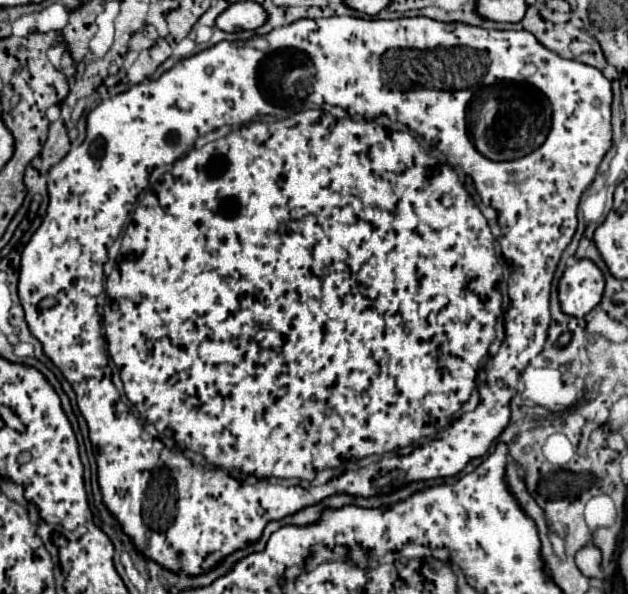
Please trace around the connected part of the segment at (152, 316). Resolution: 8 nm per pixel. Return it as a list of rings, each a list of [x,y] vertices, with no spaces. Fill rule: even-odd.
[[[332,16],[332,18],[318,18],[318,20],[298,20],[298,22],[294,22],[294,24],[288,24],[288,26],[282,26],[282,28],[276,28],[276,30],[274,30],[274,32],[270,32],[270,34],[268,34],[268,50],[264,50],[264,52],[262,52],[262,50],[256,50],[256,48],[250,48],[250,46],[238,46],[238,48],[236,48],[236,44],[232,44],[232,42],[228,42],[228,44],[216,44],[216,46],[212,46],[212,48],[208,48],[208,50],[204,50],[204,52],[200,52],[200,54],[196,54],[196,56],[190,56],[190,58],[184,58],[184,60],[180,60],[180,62],[178,62],[178,64],[176,64],[176,66],[174,66],[174,68],[170,68],[170,70],[168,70],[168,72],[164,72],[164,74],[162,74],[162,76],[160,76],[160,78],[158,78],[158,80],[146,80],[146,82],[140,82],[140,84],[136,84],[136,86],[132,86],[132,88],[130,88],[130,90],[126,90],[126,92],[122,92],[122,94],[118,94],[118,96],[114,96],[114,98],[110,98],[110,100],[102,100],[102,102],[100,102],[100,104],[98,104],[98,106],[96,106],[96,108],[94,108],[94,110],[92,110],[92,112],[90,112],[90,114],[88,114],[88,124],[86,124],[86,138],[84,138],[84,142],[82,142],[82,144],[80,144],[80,146],[78,146],[78,148],[74,148],[74,150],[72,150],[72,152],[70,152],[70,154],[68,154],[68,156],[66,156],[66,158],[62,158],[62,160],[60,160],[60,162],[58,162],[58,164],[56,164],[56,166],[52,166],[52,168],[50,168],[50,172],[48,172],[48,192],[50,192],[50,204],[48,204],[48,212],[46,212],[46,216],[44,216],[44,220],[42,220],[42,226],[40,226],[40,228],[38,228],[38,230],[36,230],[36,232],[34,232],[34,236],[32,236],[32,238],[30,238],[30,242],[28,242],[28,244],[26,244],[26,248],[24,248],[24,252],[22,252],[22,262],[20,262],[20,282],[18,282],[18,294],[20,294],[20,302],[22,302],[22,306],[24,306],[24,312],[26,312],[26,322],[28,322],[28,326],[30,326],[30,332],[32,332],[32,334],[34,334],[34,336],[36,336],[36,338],[38,338],[38,340],[40,340],[40,342],[42,342],[42,348],[44,348],[44,354],[46,354],[46,356],[48,356],[48,358],[50,358],[50,360],[52,360],[52,362],[54,362],[54,364],[56,364],[56,366],[58,366],[58,368],[60,368],[60,370],[62,370],[62,374],[64,374],[64,376],[66,376],[66,380],[68,380],[68,382],[72,382],[72,388],[74,388],[74,392],[76,392],[76,396],[78,396],[78,406],[80,406],[80,412],[82,412],[82,416],[84,416],[84,418],[86,418],[86,422],[88,422],[88,428],[90,428],[90,442],[92,442],[92,444],[94,444],[94,446],[96,446],[96,448],[98,448],[98,446],[100,446],[100,448],[98,448],[98,456],[96,456],[96,462],[98,462],[98,484],[100,484],[100,490],[102,490],[102,496],[104,496],[104,504],[106,504],[106,506],[108,506],[108,510],[110,510],[110,512],[112,512],[112,514],[114,514],[114,516],[116,516],[116,518],[118,518],[118,522],[120,522],[120,524],[122,524],[122,528],[124,528],[124,532],[126,532],[126,534],[128,534],[128,536],[130,536],[130,538],[132,538],[132,540],[134,540],[134,544],[136,544],[136,548],[138,548],[138,552],[142,552],[142,554],[144,554],[144,556],[146,556],[146,558],[150,558],[150,560],[154,560],[154,562],[158,562],[158,564],[160,564],[160,566],[164,566],[164,568],[168,568],[168,570],[172,570],[172,572],[184,572],[184,574],[202,574],[202,572],[204,572],[204,570],[202,570],[202,562],[204,562],[204,560],[206,560],[206,556],[208,556],[208,554],[210,554],[210,552],[212,552],[212,548],[218,548],[218,550],[222,550],[222,556],[228,556],[228,554],[230,554],[230,552],[234,552],[234,550],[238,550],[238,548],[244,548],[244,546],[246,546],[246,544],[248,544],[248,542],[254,542],[254,540],[258,540],[258,538],[260,538],[260,534],[262,534],[262,528],[264,528],[264,526],[266,526],[266,524],[268,524],[268,522],[270,522],[270,520],[280,520],[280,518],[284,518],[284,516],[288,516],[288,514],[294,514],[294,512],[298,512],[298,510],[302,510],[302,508],[306,508],[306,506],[310,506],[310,504],[316,504],[316,502],[320,502],[320,500],[322,500],[322,498],[326,498],[326,496],[330,496],[330,494],[340,494],[340,493],[348,493],[348,494],[352,494],[352,495],[353,495],[353,496],[364,496],[364,497],[370,497],[370,496],[371,496],[371,495],[373,495],[373,489],[372,489],[372,479],[374,479],[374,478],[377,478],[377,477],[379,477],[379,476],[380,476],[380,475],[381,475],[381,473],[382,473],[382,471],[385,471],[385,472],[387,472],[387,471],[392,471],[392,470],[395,470],[395,469],[398,469],[398,470],[402,470],[402,472],[406,472],[406,476],[408,476],[408,480],[432,480],[432,478],[446,478],[446,476],[456,476],[456,474],[458,474],[458,472],[460,472],[460,470],[462,470],[462,468],[464,468],[464,466],[466,466],[466,464],[468,464],[468,462],[470,462],[470,460],[472,460],[472,458],[478,458],[478,456],[484,456],[484,454],[486,454],[486,452],[488,452],[488,448],[490,448],[490,444],[492,444],[492,442],[494,442],[494,440],[496,440],[496,438],[498,438],[498,436],[500,436],[500,432],[502,432],[502,430],[504,430],[504,428],[506,428],[506,424],[508,424],[508,420],[510,420],[510,398],[512,398],[512,396],[514,396],[514,394],[516,394],[516,382],[518,382],[518,376],[520,376],[520,374],[522,374],[522,370],[524,370],[524,368],[526,368],[526,364],[528,364],[528,362],[530,362],[530,360],[532,360],[532,358],[534,358],[534,356],[536,356],[536,354],[538,354],[538,352],[540,352],[540,350],[542,350],[542,346],[544,346],[544,342],[546,342],[546,332],[548,332],[548,326],[550,326],[550,308],[548,308],[548,298],[550,298],[550,284],[552,284],[552,274],[554,274],[554,270],[556,270],[556,264],[558,264],[558,260],[560,260],[560,256],[562,256],[562,252],[564,252],[564,248],[566,248],[566,246],[568,246],[568,244],[570,244],[570,240],[572,240],[572,236],[574,236],[574,232],[576,232],[576,210],[578,210],[578,202],[580,202],[580,196],[582,196],[582,192],[584,192],[584,190],[586,190],[586,188],[588,188],[588,186],[590,186],[590,184],[592,184],[592,180],[594,180],[594,176],[596,176],[596,170],[598,170],[598,166],[600,166],[600,162],[602,162],[602,158],[604,158],[604,154],[606,154],[606,152],[608,152],[608,150],[610,150],[610,146],[612,146],[612,128],[610,128],[610,104],[612,104],[612,90],[610,90],[610,82],[608,82],[608,80],[606,80],[606,78],[604,78],[604,74],[602,74],[602,72],[600,72],[600,70],[598,70],[598,68],[594,68],[594,66],[588,66],[588,64],[582,64],[582,62],[576,62],[576,60],[566,60],[566,58],[562,58],[562,56],[558,56],[558,54],[554,54],[554,52],[552,52],[552,50],[548,50],[548,48],[544,48],[544,46],[542,46],[542,44],[540,44],[540,42],[538,42],[538,40],[536,40],[536,38],[534,38],[534,36],[532,36],[532,34],[530,34],[530,32],[526,32],[526,30],[518,30],[518,32],[516,32],[516,30],[484,30],[484,28],[478,28],[478,26],[468,26],[468,24],[458,24],[458,22],[454,22],[454,24],[446,24],[446,22],[436,22],[436,20],[430,20],[430,18],[400,18],[400,20],[364,20],[364,18],[354,18],[354,16],[340,16],[340,18],[338,18],[338,16]],[[414,76],[418,76],[418,78],[420,78],[420,80],[442,80],[442,82],[444,82],[444,88],[454,88],[454,92],[448,92],[448,90],[428,90],[428,88],[416,88],[416,90],[414,90],[414,82],[408,82],[408,78],[414,78]],[[480,86],[482,86],[482,88],[490,88],[490,92],[492,92],[492,96],[490,96],[490,100],[486,100],[486,102],[484,102],[484,106],[482,106],[482,112],[480,112],[480,118],[478,118],[478,124],[476,124],[476,126],[474,126],[474,130],[472,130],[472,136],[474,136],[474,144],[476,144],[476,148],[478,148],[478,151],[477,151],[477,150],[476,150],[476,148],[474,148],[474,144],[472,144],[472,140],[470,140],[470,136],[469,136],[469,132],[468,132],[468,130],[469,130],[469,127],[468,127],[468,125],[467,125],[467,121],[466,121],[466,110],[467,110],[467,107],[468,107],[468,102],[470,102],[470,98],[472,98],[472,96],[474,96],[474,94],[476,94],[476,92],[478,92],[478,88],[480,88]],[[324,102],[326,102],[326,104],[332,104],[332,106],[340,106],[340,108],[344,108],[344,110],[346,110],[346,112],[348,112],[348,118],[344,118],[344,120],[338,120],[338,118],[334,118],[334,116],[332,116],[332,114],[328,114],[328,112],[324,112],[324,110],[320,110],[320,106],[322,106],[322,104],[324,104]],[[380,114],[382,114],[382,116],[388,116],[388,118],[390,118],[390,120],[392,120],[392,122],[400,122],[400,124],[404,124],[404,126],[406,126],[406,128],[408,128],[408,130],[410,130],[410,132],[400,132],[400,130],[388,130],[388,128],[384,128],[384,126],[382,126],[382,124],[378,124],[378,122],[374,122],[374,120],[372,120],[372,118],[378,118],[378,116],[380,116]],[[522,114],[528,114],[528,118],[536,118],[536,120],[538,120],[538,128],[536,128],[536,122],[534,122],[534,124],[532,124],[532,122],[528,122],[528,118],[522,118]],[[264,116],[276,116],[276,118],[278,118],[278,120],[276,120],[276,122],[254,122],[254,120],[260,120],[260,118],[264,118]],[[222,126],[230,126],[230,128],[232,128],[232,132],[230,132],[230,134],[228,134],[228,136],[226,136],[226,138],[220,138],[220,140],[216,140],[216,142],[212,142],[212,144],[206,144],[206,146],[202,146],[202,148],[198,148],[198,150],[196,150],[196,148],[194,148],[194,142],[196,142],[196,138],[198,138],[198,136],[204,136],[204,134],[210,134],[210,132],[214,132],[214,130],[218,130],[218,128],[222,128]],[[418,138],[426,138],[426,140],[424,140],[424,142],[426,142],[426,144],[430,144],[430,146],[434,146],[434,148],[438,148],[438,142],[440,142],[440,146],[442,146],[442,153],[443,153],[443,154],[444,154],[444,155],[445,155],[445,157],[446,157],[446,159],[447,159],[447,162],[448,162],[448,163],[449,163],[449,164],[444,164],[444,166],[442,166],[442,164],[440,164],[440,163],[442,163],[442,162],[438,162],[438,160],[436,160],[436,158],[432,158],[432,156],[428,156],[428,154],[426,154],[426,150],[424,150],[424,148],[422,148],[422,144],[420,144],[420,142],[418,142]],[[482,154],[484,154],[484,156],[514,156],[514,158],[518,158],[518,160],[514,160],[514,158],[506,158],[506,160],[510,160],[510,162],[494,162],[494,160],[488,160],[488,158],[484,158],[484,156],[482,156]],[[460,168],[462,168],[462,170],[464,170],[464,172],[466,172],[466,176],[468,176],[468,178],[470,178],[470,180],[472,180],[472,182],[474,182],[474,188],[476,188],[476,192],[478,192],[478,196],[480,196],[480,198],[482,198],[482,202],[484,202],[484,204],[483,204],[483,203],[482,203],[482,206],[481,206],[481,207],[482,207],[482,208],[481,208],[481,209],[482,209],[482,213],[483,213],[483,215],[484,215],[484,216],[485,216],[485,217],[486,217],[486,218],[487,218],[487,220],[488,220],[488,222],[486,222],[486,218],[484,218],[484,216],[482,216],[482,214],[480,214],[480,210],[478,210],[478,208],[476,208],[476,204],[474,204],[474,200],[472,200],[472,198],[470,198],[470,194],[468,194],[468,192],[466,192],[466,188],[464,188],[464,186],[462,186],[462,184],[460,184],[460,181],[461,181],[461,182],[462,182],[462,183],[465,183],[465,173],[464,173],[464,172],[463,172],[463,171],[462,171],[462,170],[461,170],[461,169],[460,169]],[[148,176],[149,176],[149,185],[154,185],[154,184],[155,184],[155,183],[158,183],[158,181],[159,181],[159,178],[160,178],[160,186],[158,186],[158,184],[156,184],[156,186],[152,186],[152,188],[148,188],[148,190],[146,190],[146,194],[144,194],[144,196],[142,196],[142,198],[140,198],[140,200],[138,200],[138,196],[140,196],[140,192],[142,192],[142,186],[140,186],[140,184],[144,184],[144,182],[146,182],[146,178],[148,178]],[[132,210],[134,210],[134,216],[132,216],[132,224],[130,224],[130,226],[128,226],[128,228],[126,228],[126,232],[124,232],[124,238],[122,238],[122,237],[121,237],[121,236],[120,236],[120,232],[122,232],[122,230],[124,230],[124,224],[126,224],[126,218],[128,218],[128,212],[132,212]],[[490,229],[491,229],[491,232],[492,232],[492,234],[493,234],[493,236],[495,236],[495,237],[498,237],[498,236],[500,236],[500,234],[501,234],[501,232],[502,232],[502,236],[500,236],[500,240],[498,240],[498,242],[500,242],[500,248],[502,248],[502,256],[504,256],[504,260],[506,260],[506,266],[508,266],[508,269],[507,269],[507,268],[505,268],[505,270],[507,270],[507,274],[506,274],[506,275],[505,275],[505,273],[504,273],[504,281],[503,281],[503,282],[502,282],[502,283],[501,283],[501,284],[500,284],[500,280],[502,280],[502,266],[500,266],[500,264],[498,264],[498,260],[496,260],[496,256],[494,256],[494,248],[492,248],[492,234],[490,234]],[[120,250],[122,250],[122,262],[120,262],[120,264],[118,264],[118,270],[114,270],[114,272],[112,272],[112,274],[110,274],[110,272],[111,272],[111,271],[112,271],[112,269],[113,269],[113,268],[114,268],[114,265],[115,265],[115,264],[116,264],[116,262],[117,262],[117,261],[118,261],[118,260],[120,260],[120,258],[121,258],[121,253],[120,253]],[[107,278],[108,278],[108,282],[106,282],[106,304],[104,304],[104,324],[106,324],[106,338],[108,338],[108,350],[106,350],[106,344],[104,344],[104,335],[105,335],[105,330],[104,330],[104,328],[103,328],[103,332],[102,332],[102,318],[100,318],[100,312],[98,312],[98,296],[100,296],[100,294],[102,294],[102,292],[104,292],[104,280],[106,280],[106,279],[107,279]],[[498,284],[500,284],[500,286],[499,286],[499,287],[500,287],[500,289],[501,289],[501,293],[502,293],[502,296],[503,296],[503,307],[504,307],[504,308],[503,308],[503,309],[506,309],[506,312],[504,312],[504,328],[506,328],[506,340],[504,340],[504,342],[502,342],[502,346],[500,346],[500,352],[498,352],[498,354],[496,354],[496,356],[492,356],[492,358],[490,358],[490,360],[488,360],[488,346],[490,346],[490,344],[492,344],[492,342],[494,342],[494,338],[496,338],[496,330],[494,330],[494,326],[496,326],[496,318],[498,318],[498,316],[500,316],[500,314],[502,314],[502,296],[500,296],[500,290],[498,290]],[[482,368],[484,368],[484,372],[486,372],[486,382],[482,382],[482,384],[480,384],[480,386],[478,386],[478,392],[480,392],[480,402],[478,402],[478,406],[476,406],[476,410],[472,410],[472,412],[466,412],[466,414],[462,414],[462,416],[460,416],[460,418],[456,418],[456,420],[452,420],[452,414],[454,414],[454,412],[456,412],[456,410],[460,410],[460,408],[462,408],[462,404],[464,404],[464,402],[466,402],[466,400],[468,400],[468,398],[470,398],[470,394],[472,394],[472,390],[474,390],[474,388],[476,388],[476,378],[478,378],[478,372],[480,372],[480,370],[482,370]],[[123,390],[124,390],[124,392],[126,392],[126,396],[128,396],[128,400],[130,400],[130,402],[132,402],[132,404],[134,404],[134,406],[136,406],[136,408],[138,408],[138,412],[140,412],[140,416],[142,416],[142,418],[144,418],[144,420],[146,420],[146,422],[152,422],[152,424],[154,424],[154,426],[156,426],[156,430],[158,430],[158,432],[160,432],[160,434],[166,434],[166,436],[174,436],[174,440],[176,440],[176,444],[178,444],[178,448],[168,448],[168,446],[166,446],[166,444],[164,444],[164,442],[162,442],[162,440],[158,440],[158,438],[151,438],[151,437],[157,437],[157,436],[158,436],[158,432],[157,432],[157,431],[156,431],[156,430],[155,430],[155,429],[154,429],[154,427],[153,427],[153,426],[150,426],[150,425],[149,425],[149,424],[147,424],[147,425],[146,425],[146,426],[145,426],[145,427],[144,427],[144,420],[142,420],[142,418],[136,418],[136,416],[134,416],[134,412],[132,412],[132,410],[130,410],[130,406],[128,406],[128,403],[129,403],[129,402],[127,402],[127,399],[126,399],[126,398],[125,398],[125,396],[124,396],[124,392],[123,392]],[[424,436],[432,436],[432,438],[430,438],[430,440],[426,440],[426,442],[424,442],[424,444],[420,444],[420,446],[416,446],[416,448],[414,448],[414,444],[411,444],[411,445],[410,445],[410,446],[408,446],[408,444],[410,444],[410,442],[414,442],[414,440],[420,440],[420,438],[424,438]],[[180,448],[182,448],[182,450],[194,450],[194,452],[200,452],[200,454],[198,454],[198,453],[196,453],[196,454],[197,454],[197,459],[191,459],[191,460],[190,460],[190,458],[186,458],[186,457],[188,457],[188,456],[187,456],[187,455],[186,455],[186,454],[187,454],[187,453],[184,453],[184,452],[182,452],[182,450],[180,450]],[[386,452],[398,452],[398,454],[392,454],[392,455],[390,455],[390,456],[389,456],[389,457],[385,457],[385,458],[383,458],[383,459],[382,459],[382,460],[381,460],[381,461],[380,461],[380,462],[379,462],[379,464],[378,464],[378,465],[377,465],[377,466],[378,466],[378,467],[375,467],[375,468],[374,468],[374,467],[370,467],[370,468],[368,468],[368,467],[366,467],[366,468],[365,468],[365,469],[361,469],[361,470],[362,470],[362,471],[358,471],[358,473],[357,473],[357,471],[354,471],[354,470],[349,470],[349,469],[347,469],[347,468],[346,468],[346,469],[344,469],[344,470],[343,470],[343,471],[342,471],[342,472],[341,472],[341,474],[340,474],[340,475],[338,475],[338,476],[337,476],[337,477],[336,477],[336,478],[334,478],[334,479],[333,479],[333,480],[330,480],[330,479],[331,479],[331,478],[332,478],[332,477],[333,477],[333,476],[334,476],[334,470],[333,470],[333,469],[329,469],[329,470],[324,470],[324,468],[340,468],[340,466],[344,466],[344,464],[346,464],[346,462],[348,462],[348,460],[360,460],[360,458],[366,458],[366,456],[370,456],[370,454],[386,454]],[[204,458],[208,458],[208,460],[210,460],[210,462],[212,462],[212,466],[214,466],[214,464],[218,464],[218,466],[220,466],[220,468],[218,468],[218,466],[214,466],[214,470],[212,470],[212,468],[208,468],[208,466],[202,466],[202,464],[204,464],[204,463],[205,463],[205,460],[204,460]],[[230,468],[240,468],[240,470],[242,470],[242,472],[254,472],[254,474],[256,474],[256,476],[258,476],[258,478],[260,478],[260,480],[258,480],[258,482],[254,482],[254,484],[250,484],[250,482],[246,482],[246,478],[242,478],[242,476],[240,476],[240,478],[234,478],[234,476],[232,476],[232,474],[228,474],[228,470],[230,470]]]

